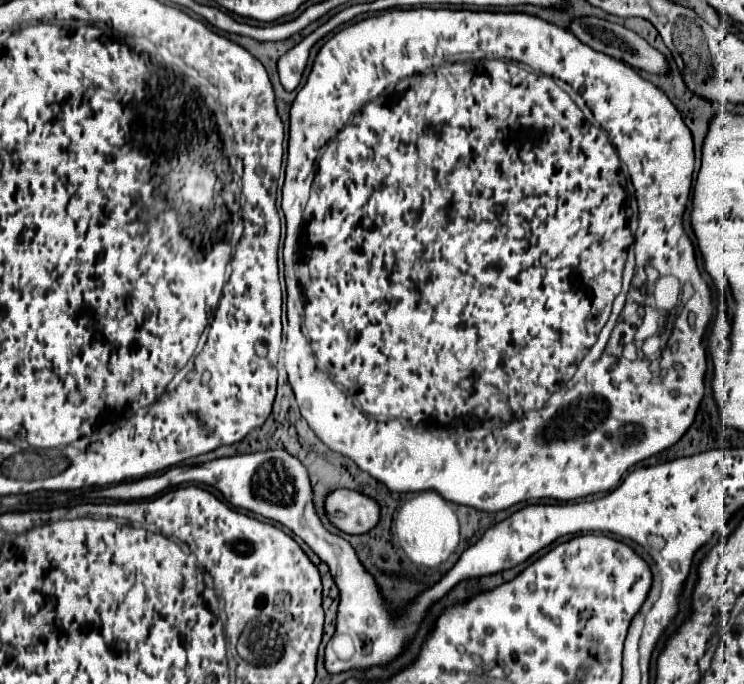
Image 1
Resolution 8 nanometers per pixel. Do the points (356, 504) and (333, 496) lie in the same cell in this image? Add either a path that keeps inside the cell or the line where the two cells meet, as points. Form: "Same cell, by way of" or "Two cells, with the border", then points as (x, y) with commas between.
Same cell, by way of (345, 504)

